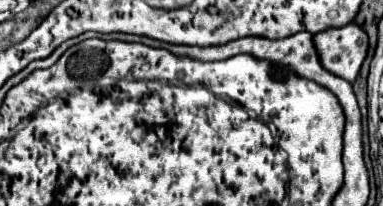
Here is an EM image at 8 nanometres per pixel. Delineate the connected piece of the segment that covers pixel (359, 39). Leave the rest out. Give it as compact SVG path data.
M355 22L313 36L313 46L325 70L353 82L367 56L367 34Z

